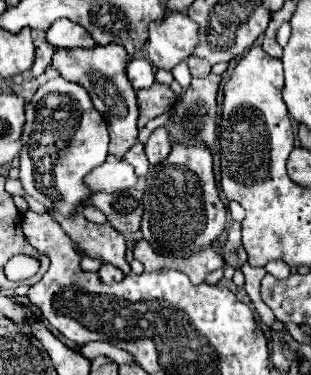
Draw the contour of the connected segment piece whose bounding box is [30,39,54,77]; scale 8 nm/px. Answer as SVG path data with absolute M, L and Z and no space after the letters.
M44 39L34 41L34 45L36 45L36 59L34 59L34 65L30 71L34 77L40 77L46 71L46 67L52 63L54 49L50 49L50 45Z

